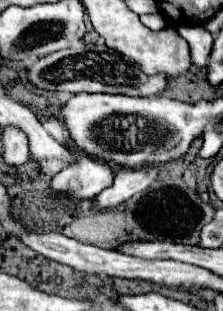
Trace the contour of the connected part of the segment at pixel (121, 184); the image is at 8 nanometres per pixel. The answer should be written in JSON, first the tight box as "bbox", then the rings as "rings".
{"bbox":[92,166,158,208],"rings":[[[146,166],[146,168],[138,168],[138,170],[120,170],[114,176],[112,186],[108,186],[106,190],[102,190],[92,202],[98,208],[116,208],[122,202],[130,200],[134,194],[144,192],[158,176],[156,166]]]}

